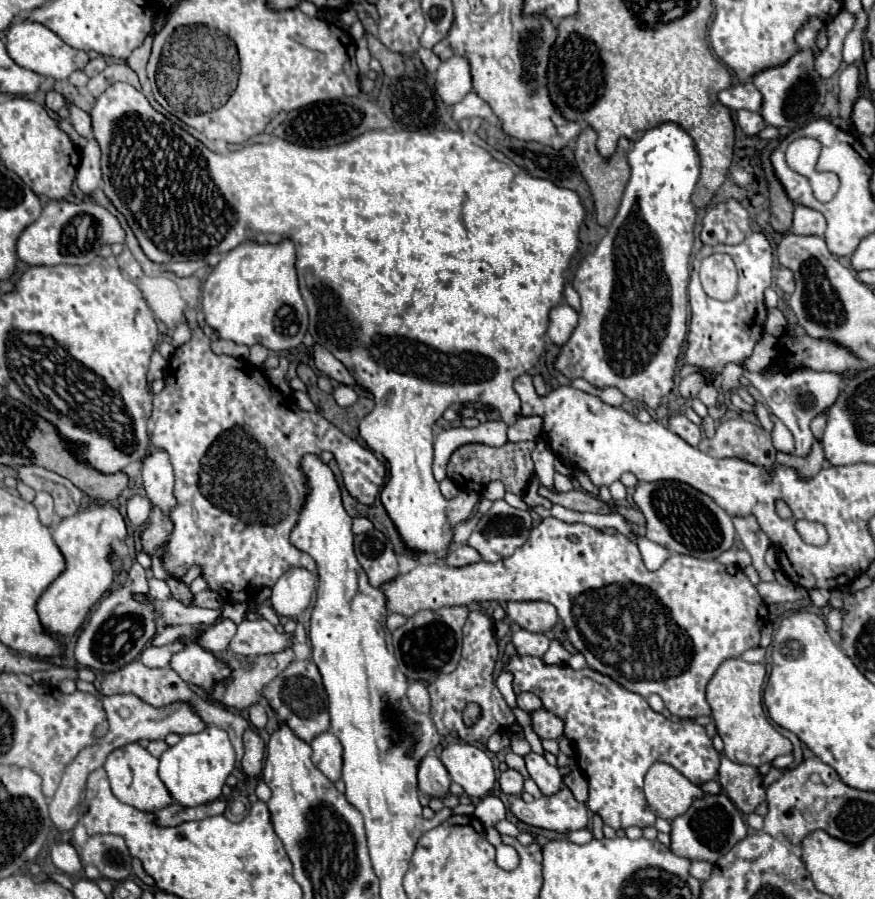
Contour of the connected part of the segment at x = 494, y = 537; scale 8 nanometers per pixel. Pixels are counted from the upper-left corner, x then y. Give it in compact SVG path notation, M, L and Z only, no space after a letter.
M496 500L492 508L480 516L468 544L480 552L484 562L498 562L522 546L532 530L532 516L516 510L504 500Z

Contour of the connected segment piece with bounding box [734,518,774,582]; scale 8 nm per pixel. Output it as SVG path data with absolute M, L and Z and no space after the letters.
M736 518L734 528L736 528L736 532L740 536L740 542L744 544L746 552L752 556L752 566L756 568L760 578L764 582L774 582L774 572L764 562L764 554L770 546L770 540L760 530L758 522L754 522L754 518Z

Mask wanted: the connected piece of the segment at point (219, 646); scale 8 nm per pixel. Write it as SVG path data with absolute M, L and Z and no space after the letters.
M224 620L224 622L214 624L196 642L198 642L198 646L202 646L208 652L222 652L228 648L234 634L236 634L236 624L232 620Z

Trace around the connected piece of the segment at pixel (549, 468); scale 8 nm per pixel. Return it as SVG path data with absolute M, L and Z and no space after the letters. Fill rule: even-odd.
M544 441L538 442L531 457L535 467L535 475L540 478L540 482L546 488L550 488L552 486L552 476L554 476L554 454L552 454L550 446ZM538 446L542 450L538 450Z

